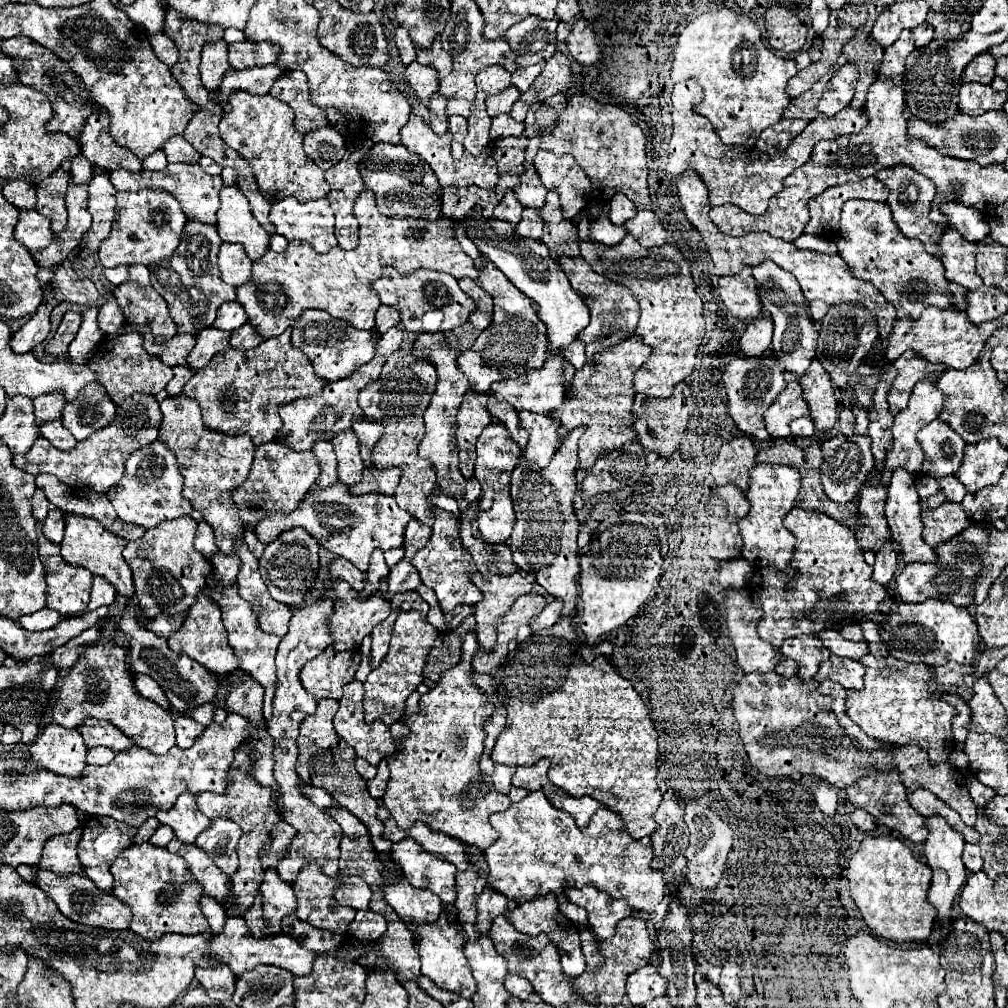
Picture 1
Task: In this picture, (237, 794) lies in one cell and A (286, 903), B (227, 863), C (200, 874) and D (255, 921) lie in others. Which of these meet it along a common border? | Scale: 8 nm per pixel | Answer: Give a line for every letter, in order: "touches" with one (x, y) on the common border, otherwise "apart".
A: touches (262, 880)
B: touches (237, 841)
C: touches (230, 895)
D: touches (251, 904)

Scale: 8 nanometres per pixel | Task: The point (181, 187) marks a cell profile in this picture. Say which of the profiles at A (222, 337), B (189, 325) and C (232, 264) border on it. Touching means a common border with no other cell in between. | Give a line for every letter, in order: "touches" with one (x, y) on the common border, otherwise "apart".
A: apart
B: touches (202, 221)
C: apart

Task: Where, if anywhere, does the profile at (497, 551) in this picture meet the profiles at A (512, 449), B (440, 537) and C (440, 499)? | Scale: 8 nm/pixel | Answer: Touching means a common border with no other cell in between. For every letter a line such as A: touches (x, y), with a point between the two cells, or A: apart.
A: touches (480, 501)
B: touches (464, 546)
C: touches (458, 507)

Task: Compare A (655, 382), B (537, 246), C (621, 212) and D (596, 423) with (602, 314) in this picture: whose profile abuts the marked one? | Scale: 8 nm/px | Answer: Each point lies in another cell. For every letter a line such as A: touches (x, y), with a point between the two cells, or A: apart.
A: touches (619, 284)
B: touches (583, 302)
C: apart
D: touches (611, 346)

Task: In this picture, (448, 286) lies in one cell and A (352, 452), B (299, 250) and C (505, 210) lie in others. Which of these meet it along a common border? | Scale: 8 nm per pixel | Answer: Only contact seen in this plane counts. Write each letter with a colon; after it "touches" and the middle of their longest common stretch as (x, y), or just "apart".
A: apart
B: touches (407, 274)
C: apart

